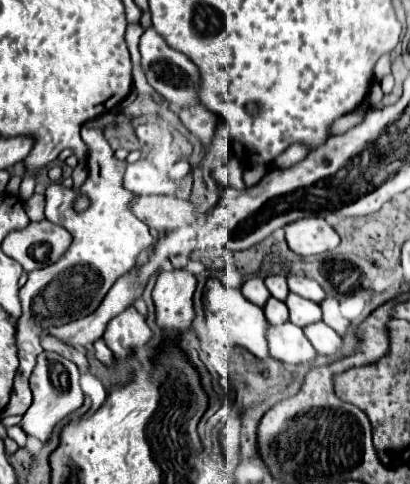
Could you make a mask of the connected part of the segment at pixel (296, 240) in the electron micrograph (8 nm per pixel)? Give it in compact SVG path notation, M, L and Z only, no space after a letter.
M300 219L286 229L288 247L298 255L318 255L338 247L338 233L324 219Z

